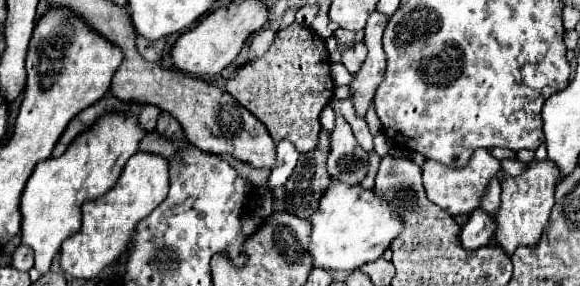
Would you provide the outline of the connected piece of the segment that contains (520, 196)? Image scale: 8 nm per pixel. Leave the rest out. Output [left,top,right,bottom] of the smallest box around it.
[497,160,561,254]

